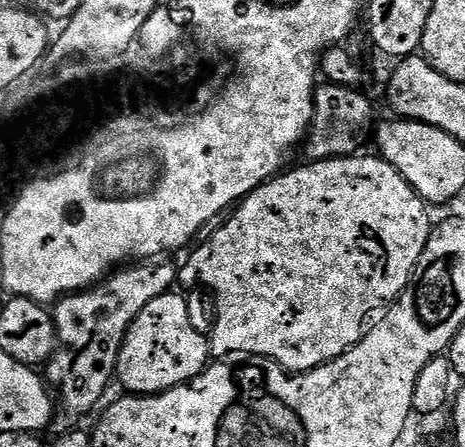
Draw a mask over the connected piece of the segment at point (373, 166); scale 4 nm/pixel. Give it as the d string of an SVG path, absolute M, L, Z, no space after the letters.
M355 154L336 160L306 162L303 163L303 168L294 168L291 172L286 170L267 180L254 192L249 192L246 199L241 201L217 225L219 228L211 234L210 240L204 241L187 258L186 265L181 265L180 284L186 288L194 288L197 284L203 284L208 291L214 292L215 298L218 299L218 317L214 320L214 333L209 333L208 336L210 351L215 357L234 358L230 356L236 355L237 352L243 352L246 355L243 357L246 358L274 360L291 374L310 372L322 364L327 364L330 360L338 359L352 346L359 344L368 331L366 319L373 312L375 314L381 313L383 309L393 304L402 295L402 291L405 290L412 278L414 267L420 262L420 254L430 237L432 219L430 220L429 214L426 213L428 211L426 201L420 199L414 187L389 162L377 154L362 155Z

